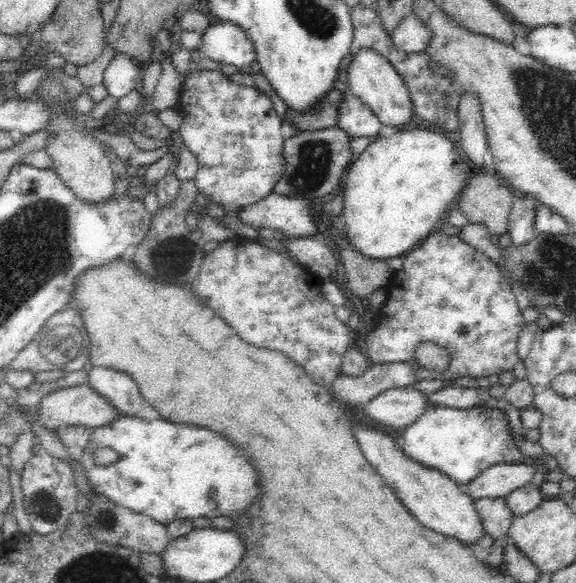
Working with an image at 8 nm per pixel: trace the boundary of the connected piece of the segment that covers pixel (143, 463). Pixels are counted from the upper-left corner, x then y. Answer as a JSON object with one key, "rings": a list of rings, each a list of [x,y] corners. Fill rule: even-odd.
{"rings":[[[119,416],[109,423],[93,428],[87,449],[78,456],[97,494],[105,496],[111,502],[133,513],[147,515],[163,525],[178,519],[195,519],[195,517],[213,519],[223,515],[237,519],[237,515],[241,515],[241,511],[245,511],[245,507],[249,507],[249,503],[253,503],[253,499],[257,499],[257,495],[261,493],[257,491],[257,471],[253,469],[249,459],[245,459],[245,455],[241,455],[241,451],[221,435],[193,425],[175,425],[163,419],[149,421],[143,418]],[[101,447],[111,447],[116,452],[115,463],[103,467],[95,465],[93,449]]]}

